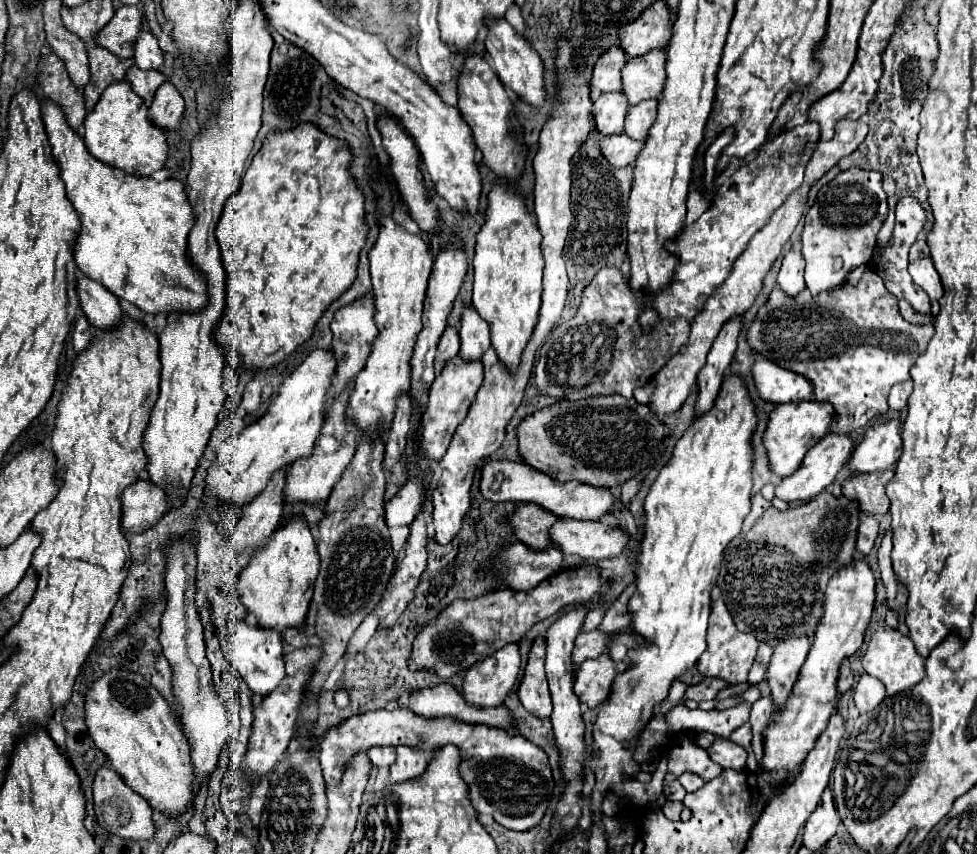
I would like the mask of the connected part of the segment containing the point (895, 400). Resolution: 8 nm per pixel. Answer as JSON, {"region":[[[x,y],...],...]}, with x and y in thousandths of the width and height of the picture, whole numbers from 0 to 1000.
{"region":[[[932,445],[916,450],[912,461],[910,461],[910,478],[914,478],[914,480],[926,478],[928,475],[928,466],[932,464],[932,457],[934,457],[934,447]]]}

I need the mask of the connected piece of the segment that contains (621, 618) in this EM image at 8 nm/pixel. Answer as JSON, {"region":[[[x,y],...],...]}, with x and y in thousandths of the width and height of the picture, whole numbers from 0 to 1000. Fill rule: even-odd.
{"region":[[[644,684],[644,686],[636,693],[636,698],[623,710],[623,714],[621,714],[617,728],[613,731],[611,738],[619,740],[619,742],[632,742],[632,740],[636,740],[636,738],[640,738],[640,735],[644,733],[646,721],[644,721],[644,717],[642,717],[642,705],[644,705],[644,700],[648,698],[648,693],[650,693],[650,684]]]}

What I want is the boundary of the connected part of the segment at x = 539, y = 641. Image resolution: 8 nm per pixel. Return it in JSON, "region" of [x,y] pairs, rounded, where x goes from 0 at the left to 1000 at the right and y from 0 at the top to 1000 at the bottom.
{"region":[[[552,745],[546,749],[537,789],[529,808],[537,831],[541,831],[552,841],[564,838],[564,815],[562,815],[562,803],[560,803],[560,792],[556,780],[558,780],[558,749]]]}

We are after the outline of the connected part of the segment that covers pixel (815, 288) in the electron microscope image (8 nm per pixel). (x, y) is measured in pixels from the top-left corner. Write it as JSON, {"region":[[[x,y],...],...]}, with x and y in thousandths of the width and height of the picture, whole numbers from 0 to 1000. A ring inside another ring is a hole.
{"region":[[[869,197],[840,220],[834,239],[826,246],[822,255],[822,297],[808,293],[801,302],[795,323],[795,333],[799,340],[808,342],[808,347],[814,347],[826,333],[832,347],[836,347],[842,340],[853,340],[861,335],[871,316],[889,307],[894,288],[898,283],[898,272],[908,255],[908,227],[904,225],[902,213],[902,201]]]}

